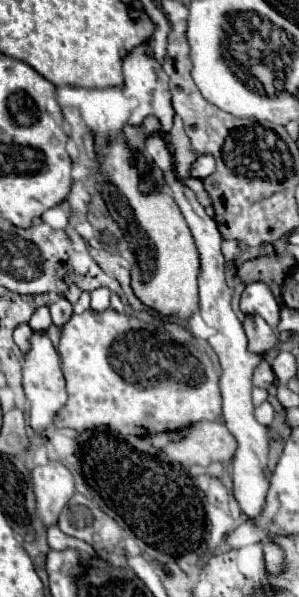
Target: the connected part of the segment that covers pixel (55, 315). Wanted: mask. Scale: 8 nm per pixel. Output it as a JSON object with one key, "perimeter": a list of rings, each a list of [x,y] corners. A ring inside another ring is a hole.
{"perimeter":[[[63,296],[55,302],[51,302],[49,308],[51,308],[53,324],[57,324],[57,326],[63,326],[63,322],[67,322],[67,318],[71,318],[71,314],[73,314],[73,304]]]}

